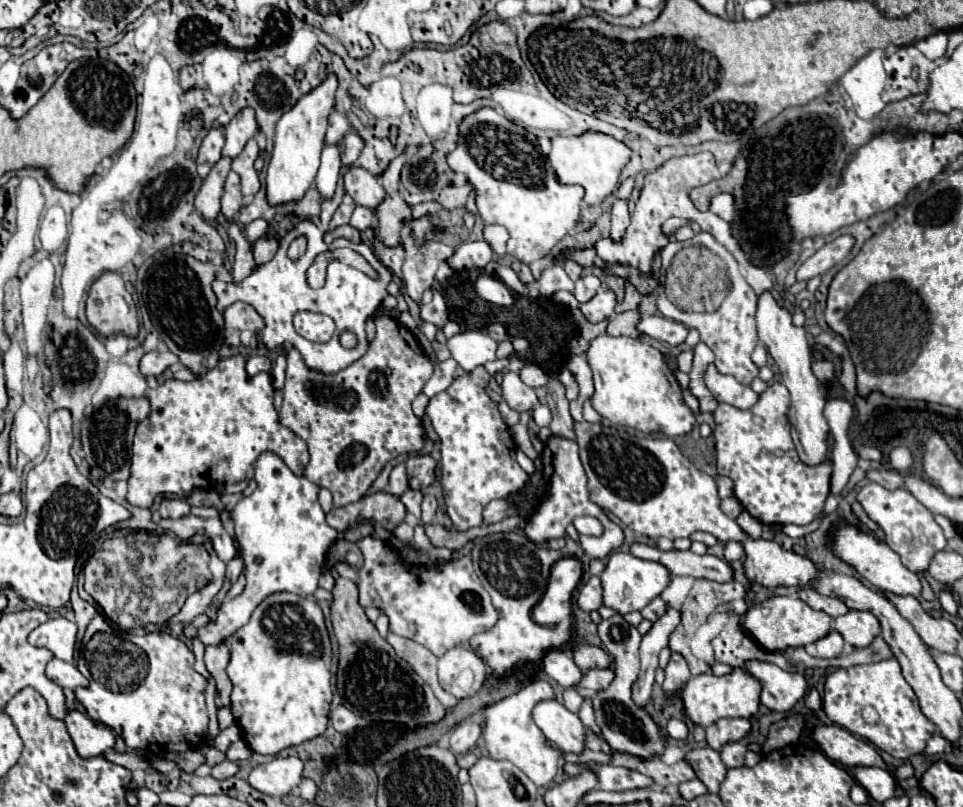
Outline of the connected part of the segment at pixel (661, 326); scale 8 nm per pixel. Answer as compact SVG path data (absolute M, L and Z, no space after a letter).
M643 315L637 329L657 341L671 345L671 347L681 345L689 333L689 329L683 323L671 321L667 317L657 317L657 315Z

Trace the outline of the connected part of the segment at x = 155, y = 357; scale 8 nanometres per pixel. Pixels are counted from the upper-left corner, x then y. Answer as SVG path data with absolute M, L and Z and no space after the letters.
M151 351L151 353L147 353L147 355L143 355L143 359L141 359L141 373L145 375L145 377L149 377L149 375L161 375L161 373L165 373L165 369L167 367L171 367L171 365L175 365L179 359L171 353L171 351L165 351L165 353L159 353L159 351Z

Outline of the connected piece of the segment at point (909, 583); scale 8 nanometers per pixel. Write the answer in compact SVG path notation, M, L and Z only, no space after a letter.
M837 523L831 529L831 535L835 539L833 543L833 551L837 557L841 557L845 563L853 565L873 587L879 587L881 591L889 591L895 595L913 595L917 599L921 599L921 583L917 573L911 573L899 559L899 555L887 547L887 543L877 541L875 535L871 533L863 533L857 527L845 527L841 523Z

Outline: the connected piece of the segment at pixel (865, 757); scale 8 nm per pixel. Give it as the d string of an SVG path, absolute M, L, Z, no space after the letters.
M821 725L815 727L813 739L821 751L845 767L885 767L885 761L869 743L857 739L847 729L839 725Z

